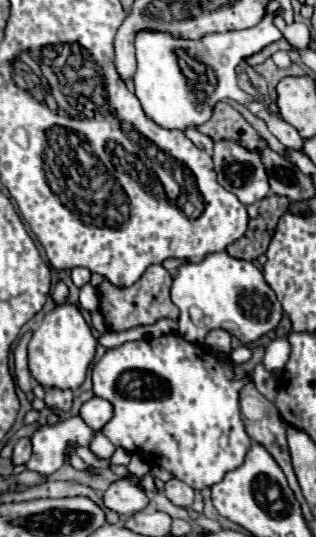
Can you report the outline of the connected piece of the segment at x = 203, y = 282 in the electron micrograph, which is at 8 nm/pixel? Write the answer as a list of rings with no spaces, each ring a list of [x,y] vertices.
[[[225,251],[211,253],[201,263],[179,267],[173,279],[171,299],[181,311],[179,335],[197,345],[203,345],[211,329],[225,329],[243,345],[255,343],[265,333],[273,331],[283,315],[283,307],[273,289],[265,283],[263,273],[253,263],[229,257]]]

